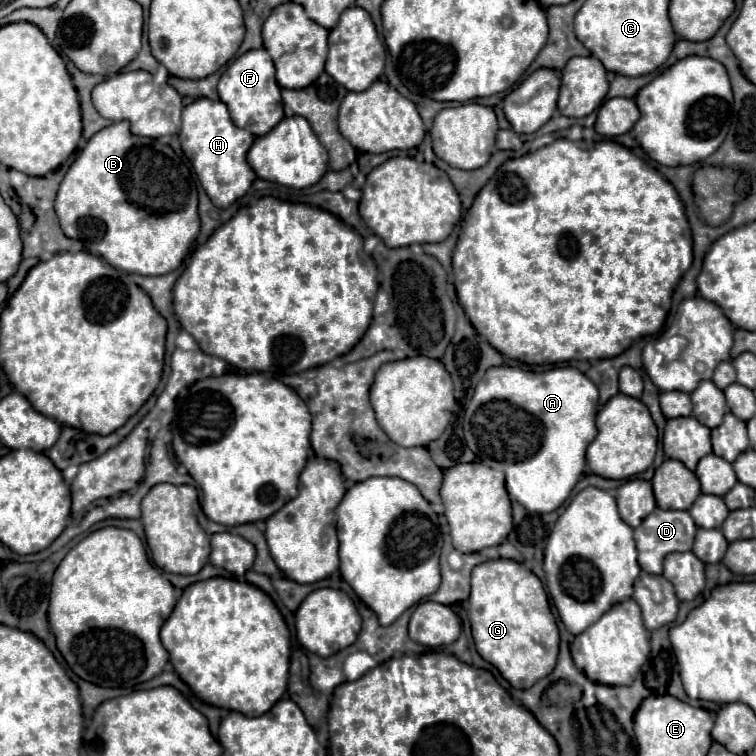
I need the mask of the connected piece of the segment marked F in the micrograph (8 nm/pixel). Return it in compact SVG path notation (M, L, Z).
M264 48L248 50L246 54L238 56L222 74L218 82L218 94L220 100L228 106L236 126L252 132L254 136L268 134L284 118L280 86L274 78L274 64Z

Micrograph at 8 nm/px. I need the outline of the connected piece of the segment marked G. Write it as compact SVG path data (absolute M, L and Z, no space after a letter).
M504 558L478 564L472 570L468 602L468 618L478 654L496 666L512 688L532 688L554 670L558 656L558 626L542 582L524 564Z

